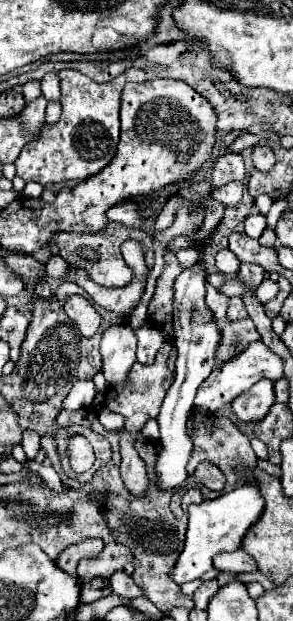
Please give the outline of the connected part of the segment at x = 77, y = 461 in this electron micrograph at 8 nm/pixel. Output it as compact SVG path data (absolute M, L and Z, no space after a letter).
M73 436L69 440L67 452L69 452L69 458L71 458L71 468L75 472L87 472L95 462L93 448L87 442L87 438L83 438L83 436Z

